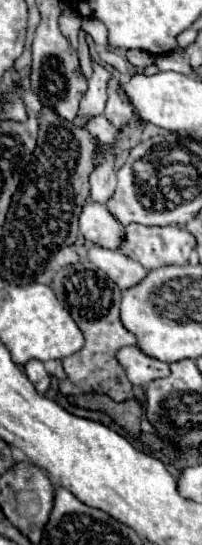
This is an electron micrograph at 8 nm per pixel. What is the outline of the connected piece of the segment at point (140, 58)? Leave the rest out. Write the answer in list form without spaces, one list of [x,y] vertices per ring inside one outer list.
[[[140,49],[126,51],[126,57],[128,57],[128,61],[134,67],[146,67],[146,65],[152,65],[154,63],[154,57],[150,53],[146,53],[146,51],[140,51]]]

